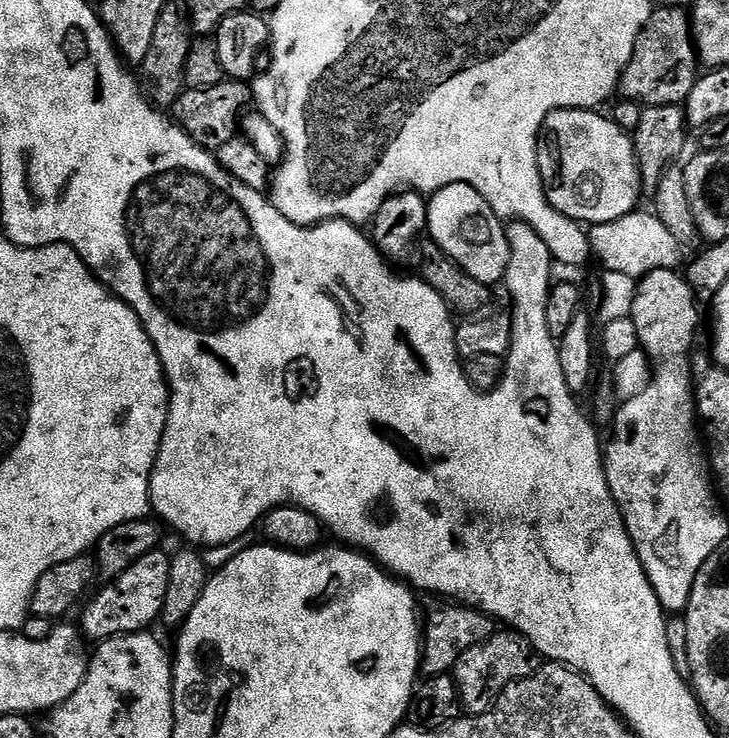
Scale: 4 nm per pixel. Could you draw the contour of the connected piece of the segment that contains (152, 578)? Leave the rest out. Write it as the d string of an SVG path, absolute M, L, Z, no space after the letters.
M155 550L138 558L124 573L109 579L106 583L108 585L92 601L89 599L83 605L84 613L80 616L78 627L89 641L99 642L131 632L142 632L151 629L151 624L161 619L172 560L168 552L162 551Z

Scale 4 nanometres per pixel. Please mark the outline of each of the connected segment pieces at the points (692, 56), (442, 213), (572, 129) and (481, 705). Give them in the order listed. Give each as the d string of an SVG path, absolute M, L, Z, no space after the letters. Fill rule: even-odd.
M660 8L653 11L646 26L638 34L634 54L620 79L619 95L644 106L653 104L683 105L694 90L698 75L696 41L692 39L689 13L680 8ZM697 68L697 69L696 69Z
M451 184L431 193L427 201L427 235L437 244L470 278L496 286L508 274L510 245L503 231L492 232L494 217L492 208L469 184Z
M591 108L554 110L536 147L544 197L564 216L584 226L614 222L637 211L642 197L640 165L633 137L607 115ZM584 136L584 141L579 140Z
M500 630L486 642L470 646L454 669L456 688L460 691L460 706L467 715L481 716L492 709L497 698L515 680L530 678L542 666L542 657L531 642L515 630Z

